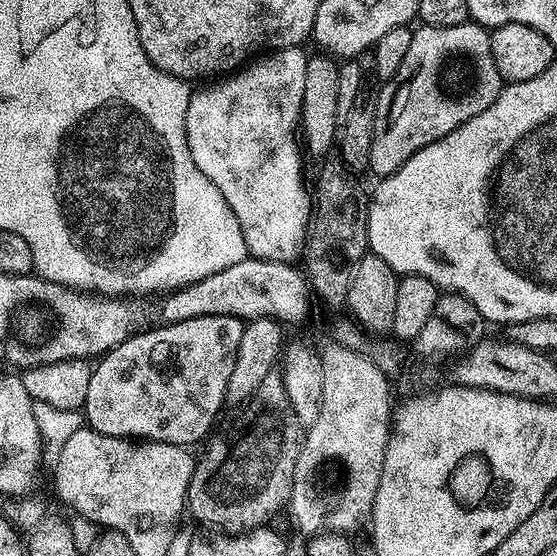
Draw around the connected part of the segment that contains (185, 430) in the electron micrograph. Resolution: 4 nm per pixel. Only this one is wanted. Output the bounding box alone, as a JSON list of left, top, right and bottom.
[82,315,245,447]

